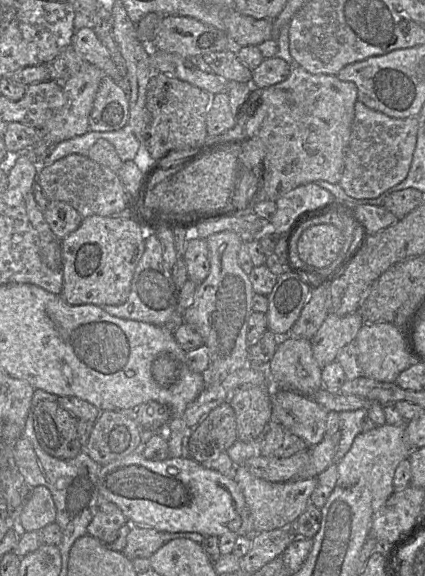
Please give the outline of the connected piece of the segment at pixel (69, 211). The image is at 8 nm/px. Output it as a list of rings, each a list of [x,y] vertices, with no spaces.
[[[57,200],[48,202],[44,210],[44,218],[60,240],[77,230],[84,219],[71,205]]]

